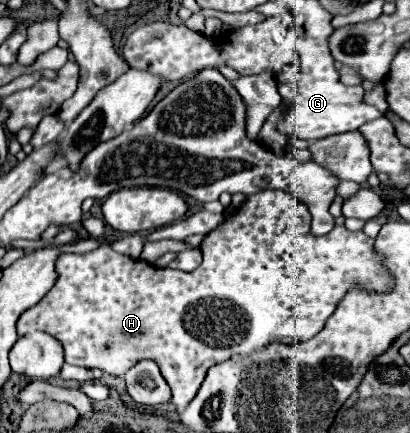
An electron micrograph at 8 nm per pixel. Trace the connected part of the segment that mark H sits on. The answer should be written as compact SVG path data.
M264 190L258 194L248 196L246 204L228 220L224 220L218 228L214 228L210 234L206 234L200 244L200 249L203 256L200 268L196 268L194 272L176 272L172 268L156 268L144 260L136 260L124 254L114 252L110 246L100 246L88 254L62 254L58 256L58 278L54 282L54 286L48 290L48 294L44 294L44 298L38 302L38 306L28 308L20 320L16 323L16 330L19 337L28 334L28 332L42 331L52 334L56 340L62 342L64 352L66 352L66 362L68 364L76 364L76 366L84 366L84 368L100 368L106 374L112 376L124 376L126 370L130 370L136 362L150 358L158 364L164 380L168 382L168 386L172 388L172 402L178 410L186 408L188 402L196 396L200 384L204 382L204 376L208 372L210 366L214 366L216 362L224 362L228 358L232 358L234 354L248 354L256 348L264 348L276 340L286 340L292 338L288 342L302 342L312 338L314 334L318 334L322 330L322 326L326 324L328 316L336 310L338 302L344 298L344 294L348 294L352 288L362 288L370 294L386 294L394 288L394 276L388 272L388 268L384 266L384 256L380 256L374 248L374 238L366 236L362 230L360 232L350 232L344 226L336 226L332 232L328 232L326 236L312 236L310 232L311 215L307 206L300 204L288 192L282 190Z

